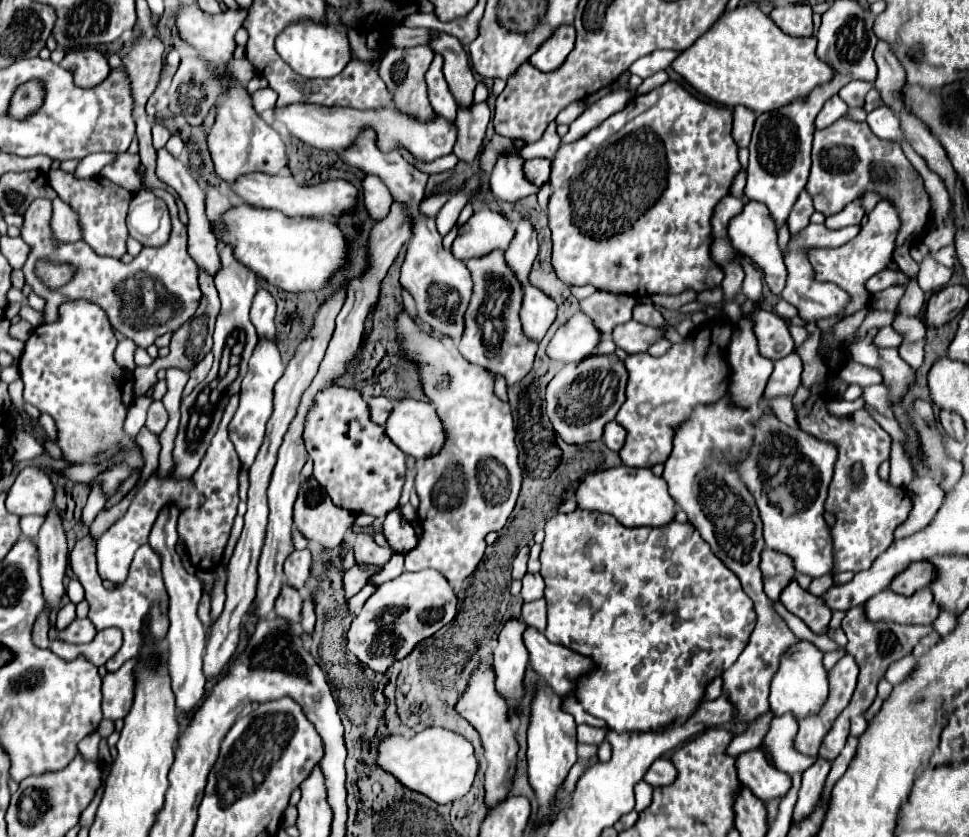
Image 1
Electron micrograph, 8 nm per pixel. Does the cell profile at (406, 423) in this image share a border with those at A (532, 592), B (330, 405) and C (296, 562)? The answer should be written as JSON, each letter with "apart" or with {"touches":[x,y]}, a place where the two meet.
{"A":"apart","B":{"touches":[395,443]},"C":"apart"}

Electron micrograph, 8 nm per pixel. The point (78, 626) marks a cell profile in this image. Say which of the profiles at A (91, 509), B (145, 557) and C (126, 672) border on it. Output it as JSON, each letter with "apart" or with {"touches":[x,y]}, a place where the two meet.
{"A":"apart","B":{"touches":[92,623]},"C":"apart"}

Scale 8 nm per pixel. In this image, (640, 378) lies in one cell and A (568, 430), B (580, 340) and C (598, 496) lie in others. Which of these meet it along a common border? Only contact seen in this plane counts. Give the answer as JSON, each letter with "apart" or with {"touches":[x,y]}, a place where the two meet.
{"A":{"touches":[625,388]},"B":"apart","C":{"touches":[637,467]}}

